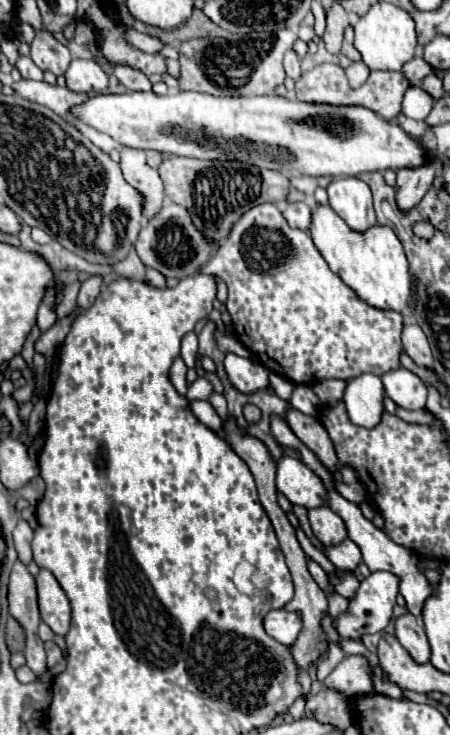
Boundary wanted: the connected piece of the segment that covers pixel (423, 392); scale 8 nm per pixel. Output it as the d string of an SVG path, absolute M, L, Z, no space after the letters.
M397 368L397 370L389 370L381 376L383 380L383 388L385 394L397 404L403 406L407 410L415 410L415 408L425 408L427 402L427 386L423 384L423 380L405 370L405 368Z

